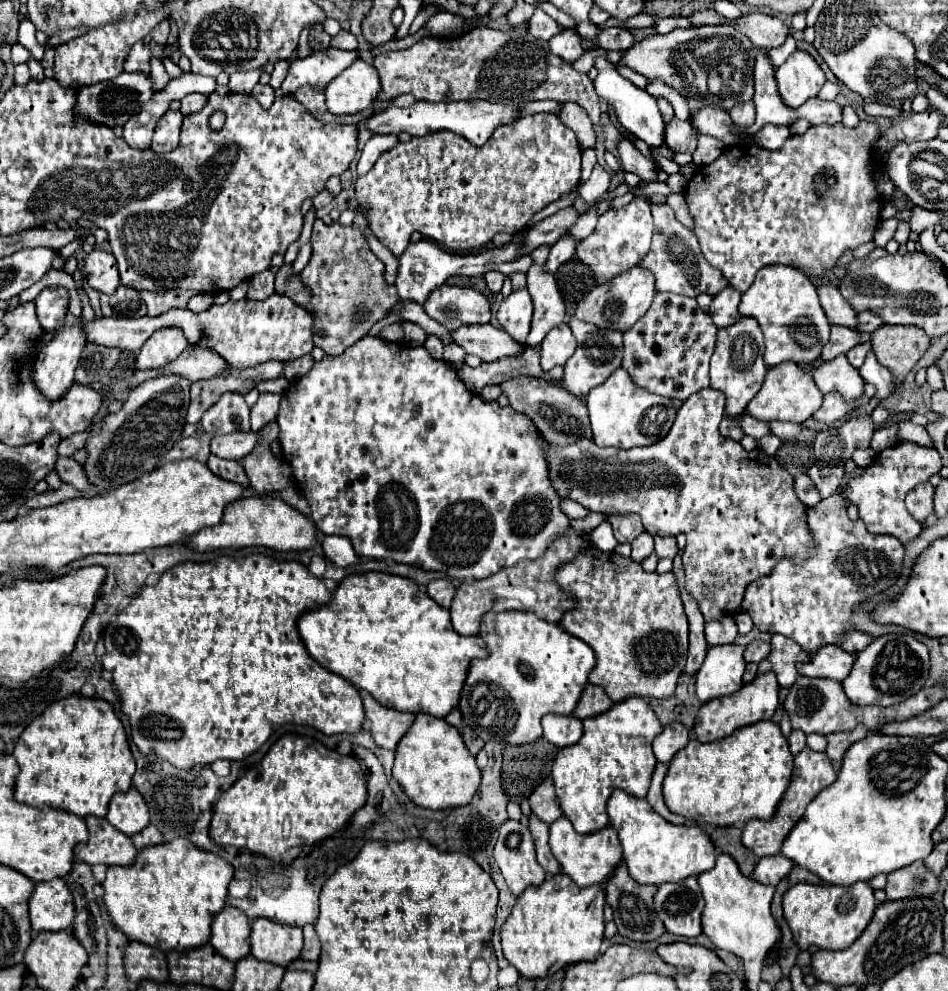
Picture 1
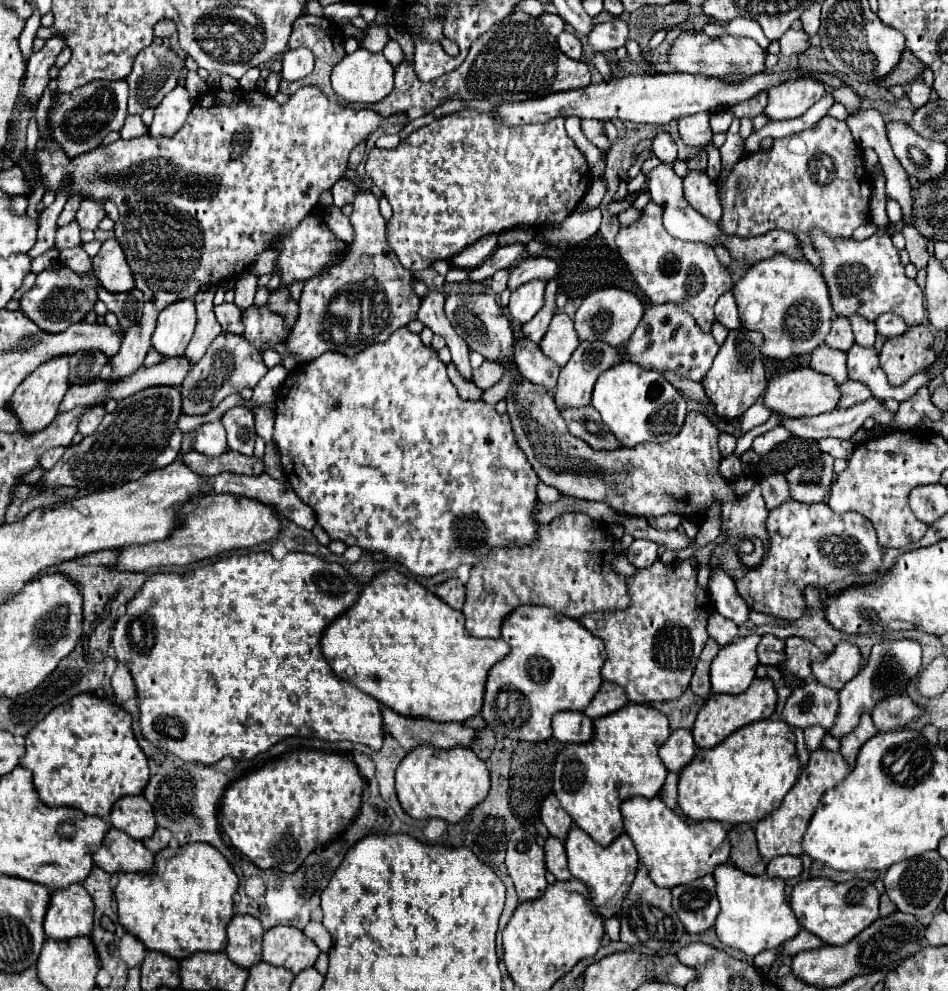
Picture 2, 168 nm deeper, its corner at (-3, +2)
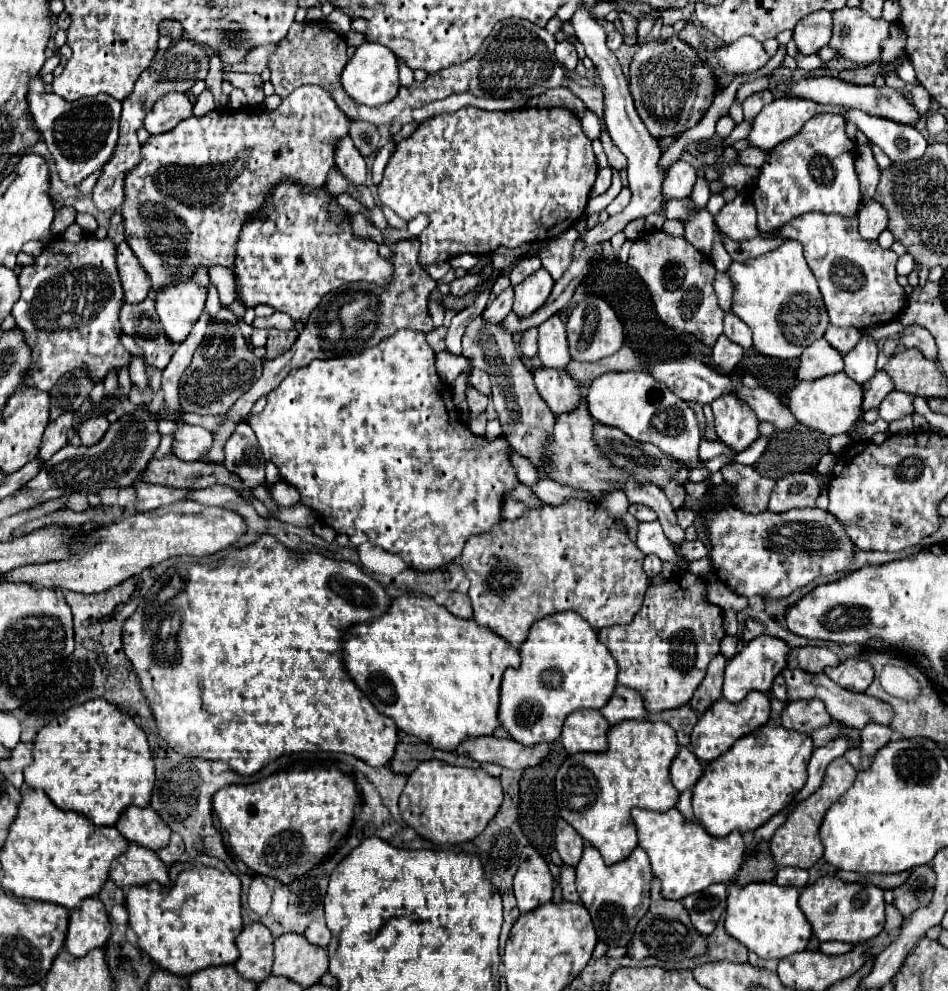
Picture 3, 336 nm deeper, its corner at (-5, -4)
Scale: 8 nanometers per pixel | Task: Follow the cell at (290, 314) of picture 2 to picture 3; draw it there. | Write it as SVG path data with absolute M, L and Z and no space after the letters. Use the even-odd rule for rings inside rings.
M271 329L267 345L265 345L267 359L275 359L275 357L283 355L285 351L289 351L293 347L295 341L297 341L297 331L277 331L277 329Z

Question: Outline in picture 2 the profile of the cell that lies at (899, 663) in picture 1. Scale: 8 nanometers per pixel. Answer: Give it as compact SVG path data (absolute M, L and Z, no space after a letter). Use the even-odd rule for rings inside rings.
M881 639L879 643L873 645L871 655L865 663L865 667L859 671L857 677L853 677L841 691L839 691L839 719L837 725L829 731L833 737L841 737L845 733L849 733L857 721L861 713L871 713L875 709L875 705L891 695L903 695L907 685L913 683L917 679L917 673L921 671L921 659L923 659L923 649L917 641L913 639Z

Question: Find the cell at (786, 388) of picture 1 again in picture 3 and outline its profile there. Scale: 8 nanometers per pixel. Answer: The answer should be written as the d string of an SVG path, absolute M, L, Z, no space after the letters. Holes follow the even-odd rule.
M835 373L821 377L817 381L801 381L789 393L789 411L795 419L815 431L825 435L841 435L847 433L857 419L861 419L863 403L863 387L849 379L845 373Z

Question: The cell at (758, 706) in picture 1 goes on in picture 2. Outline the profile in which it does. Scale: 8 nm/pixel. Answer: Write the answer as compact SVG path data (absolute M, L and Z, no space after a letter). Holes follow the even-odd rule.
M755 679L753 685L749 685L749 689L741 695L715 695L713 693L705 701L703 709L697 713L695 727L693 727L693 739L699 747L715 747L739 727L745 727L753 721L769 719L775 713L775 705L777 705L777 691L771 679Z

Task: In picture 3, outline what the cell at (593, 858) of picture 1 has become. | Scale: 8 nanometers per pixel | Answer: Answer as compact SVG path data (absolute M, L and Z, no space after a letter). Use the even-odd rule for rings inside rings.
M585 847L579 867L575 871L577 871L577 891L581 903L585 905L585 909L593 919L599 941L603 941L607 947L629 947L635 935L637 921L649 909L653 871L645 849L637 847L631 853L631 857L627 857L625 861L619 861L615 865L605 865L603 857L595 847Z

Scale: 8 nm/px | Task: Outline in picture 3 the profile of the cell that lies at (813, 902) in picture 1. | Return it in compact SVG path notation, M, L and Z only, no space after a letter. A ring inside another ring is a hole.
M823 875L813 885L807 885L801 891L799 907L821 943L843 941L851 945L863 945L877 937L885 925L883 889L875 887L873 883L845 883L837 875Z

